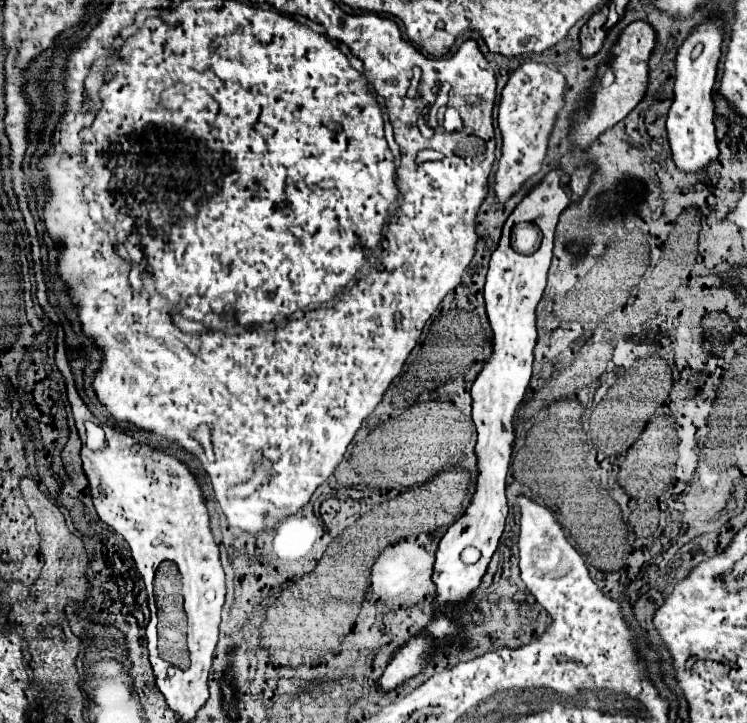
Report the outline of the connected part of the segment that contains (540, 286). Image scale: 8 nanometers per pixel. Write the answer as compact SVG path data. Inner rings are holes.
M554 168L536 186L532 186L532 190L522 198L522 202L508 216L500 244L492 254L488 276L486 276L486 286L484 286L484 298L486 298L486 314L488 314L488 320L494 332L494 338L492 338L494 352L472 386L472 420L478 430L476 492L470 504L466 506L466 512L454 524L448 526L446 534L438 542L434 574L432 574L432 582L436 586L436 598L432 602L434 618L430 620L430 624L424 628L422 634L412 636L400 648L396 648L388 666L378 678L380 690L386 690L386 692L394 690L396 686L424 672L422 654L426 650L428 636L438 638L438 640L458 640L466 632L466 624L462 620L456 620L454 614L472 598L472 594L480 586L486 566L494 550L498 548L498 540L504 532L504 522L508 516L504 486L506 486L506 474L508 474L508 466L510 466L514 442L516 442L516 414L520 410L520 404L524 400L524 394L526 394L526 388L532 376L532 360L534 360L532 350L536 344L534 310L546 286L546 274L548 274L550 260L552 260L552 246L554 246L552 242L554 242L554 228L556 228L558 216L570 204L568 178L570 178L568 172L564 172L562 168ZM516 222L538 224L544 236L540 250L528 256L514 252L514 248L510 246L510 230ZM468 546L480 550L480 560L474 564L464 564L460 558L462 550Z

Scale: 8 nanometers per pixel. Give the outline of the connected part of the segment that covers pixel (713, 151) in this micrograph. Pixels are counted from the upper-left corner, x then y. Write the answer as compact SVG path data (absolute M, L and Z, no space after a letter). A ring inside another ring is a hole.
M708 20L692 30L684 40L676 56L676 84L674 84L674 102L668 112L666 132L672 150L672 160L676 168L684 174L698 174L704 166L716 162L720 150L714 134L714 102L712 86L716 78L716 64L720 58L722 44L722 22Z

